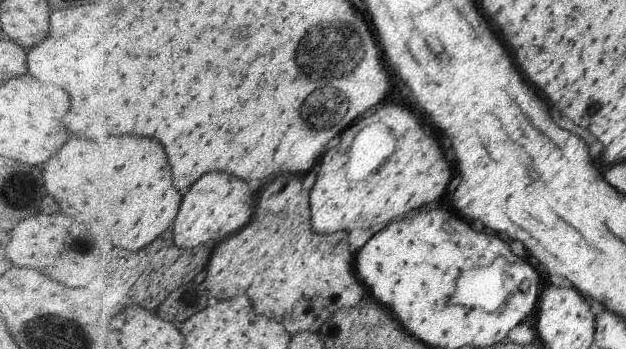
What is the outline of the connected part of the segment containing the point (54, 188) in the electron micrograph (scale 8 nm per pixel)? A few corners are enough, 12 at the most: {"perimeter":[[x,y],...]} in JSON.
{"perimeter":[[68,139],[43,165],[61,211],[142,251],[184,196],[165,145]]}

